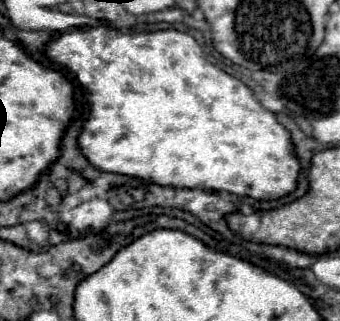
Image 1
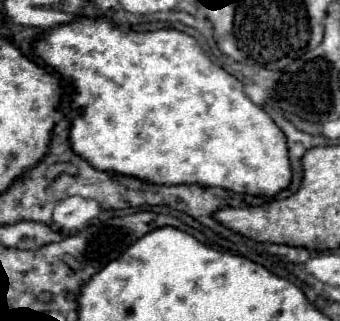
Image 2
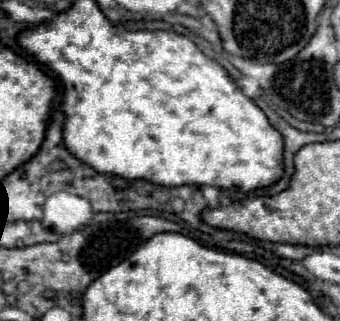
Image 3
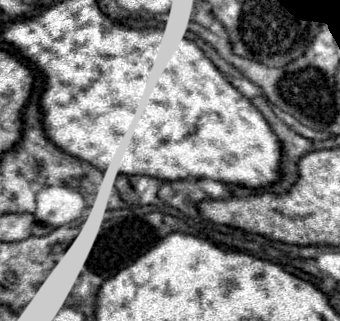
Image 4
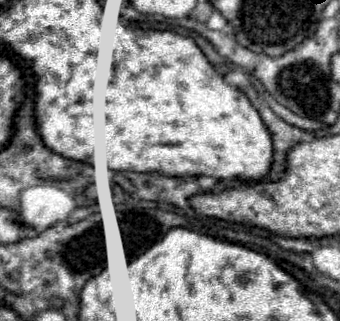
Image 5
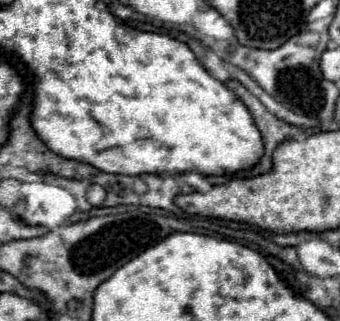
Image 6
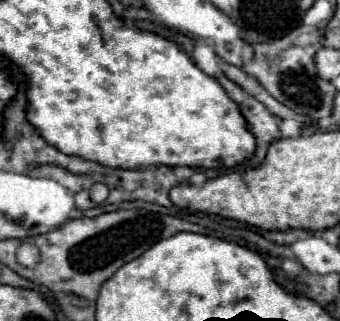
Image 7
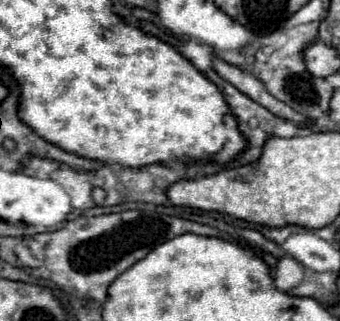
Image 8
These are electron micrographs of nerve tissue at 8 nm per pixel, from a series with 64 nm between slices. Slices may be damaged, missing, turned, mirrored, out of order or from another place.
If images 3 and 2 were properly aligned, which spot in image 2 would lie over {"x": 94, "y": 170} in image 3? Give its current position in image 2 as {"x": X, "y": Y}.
{"x": 94, "y": 168}

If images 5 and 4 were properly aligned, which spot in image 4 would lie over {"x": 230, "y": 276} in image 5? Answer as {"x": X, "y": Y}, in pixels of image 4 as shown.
{"x": 240, "y": 283}

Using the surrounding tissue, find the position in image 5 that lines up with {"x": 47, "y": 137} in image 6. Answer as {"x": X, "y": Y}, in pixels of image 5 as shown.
{"x": 40, "y": 134}

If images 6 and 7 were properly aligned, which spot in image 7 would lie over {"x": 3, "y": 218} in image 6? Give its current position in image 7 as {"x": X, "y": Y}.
{"x": 6, "y": 219}

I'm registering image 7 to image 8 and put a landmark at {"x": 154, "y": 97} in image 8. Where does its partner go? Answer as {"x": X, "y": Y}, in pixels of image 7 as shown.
{"x": 154, "y": 96}

